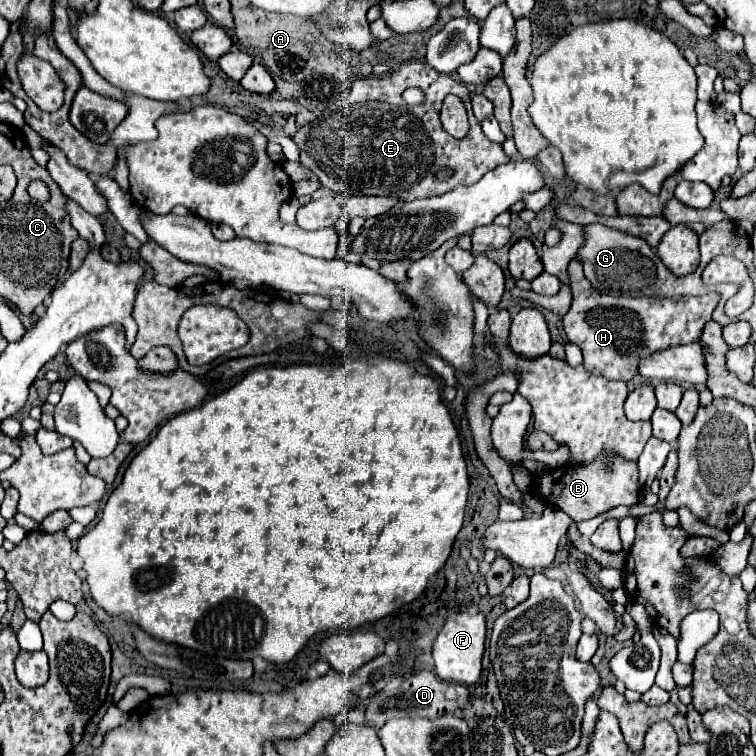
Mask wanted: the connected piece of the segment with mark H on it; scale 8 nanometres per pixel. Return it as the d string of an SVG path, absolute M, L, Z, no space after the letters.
M577 260L569 262L569 288L573 302L563 316L563 328L571 342L583 350L583 366L593 376L607 380L629 382L639 374L639 360L649 358L659 350L689 344L701 338L703 326L719 302L719 294L705 296L673 296L673 298L613 298L601 294L583 276L583 266Z

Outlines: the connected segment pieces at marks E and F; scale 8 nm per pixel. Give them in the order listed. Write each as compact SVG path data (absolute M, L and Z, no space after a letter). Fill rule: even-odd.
M409 62L387 76L359 78L351 88L351 102L339 100L293 136L299 146L301 164L315 172L319 182L329 190L341 194L393 196L411 202L445 194L461 184L475 184L489 170L509 162L503 148L491 142L473 118L471 90L463 82L431 70L427 64ZM407 86L423 88L427 94L425 104L407 106L401 100L401 92ZM447 94L459 96L469 112L471 130L463 140L451 138L441 126L439 110ZM439 166L453 168L453 178L441 184L435 182L433 174Z
M459 612L455 620L447 620L437 634L435 648L433 648L433 660L435 660L435 672L445 682L459 682L459 684L475 684L481 676L481 656L485 648L487 627L486 619L481 612L469 614Z

